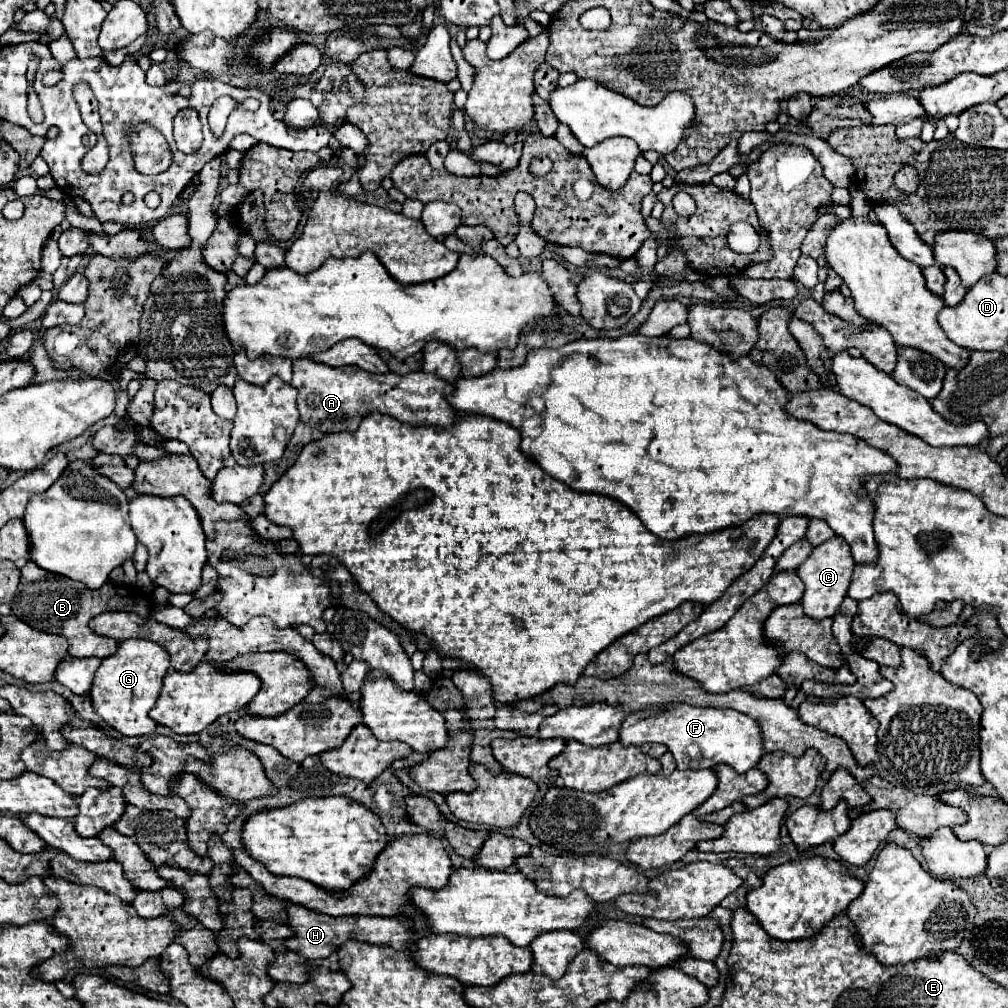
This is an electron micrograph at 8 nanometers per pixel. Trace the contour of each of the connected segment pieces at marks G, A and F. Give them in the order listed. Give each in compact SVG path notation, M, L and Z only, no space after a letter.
M143 639L121 641L115 655L103 659L99 669L95 671L93 687L89 691L95 713L125 737L141 737L153 733L157 723L149 719L149 709L159 697L161 683L167 671L169 655L163 647Z
M303 357L293 361L293 381L291 385L299 391L297 407L301 413L301 421L321 433L335 431L355 431L369 411L379 411L391 415L403 423L421 423L421 425L439 425L451 427L455 419L453 407L447 403L447 395L451 395L453 385L437 379L431 373L409 373L409 375L375 375L355 367L333 369L325 363L319 363L311 357Z
M687 703L673 705L671 709L659 709L651 717L629 715L619 729L619 741L629 747L641 747L643 743L663 743L673 753L677 769L713 769L721 763L745 773L757 765L763 757L761 729L755 719L735 709L711 709L693 707Z

